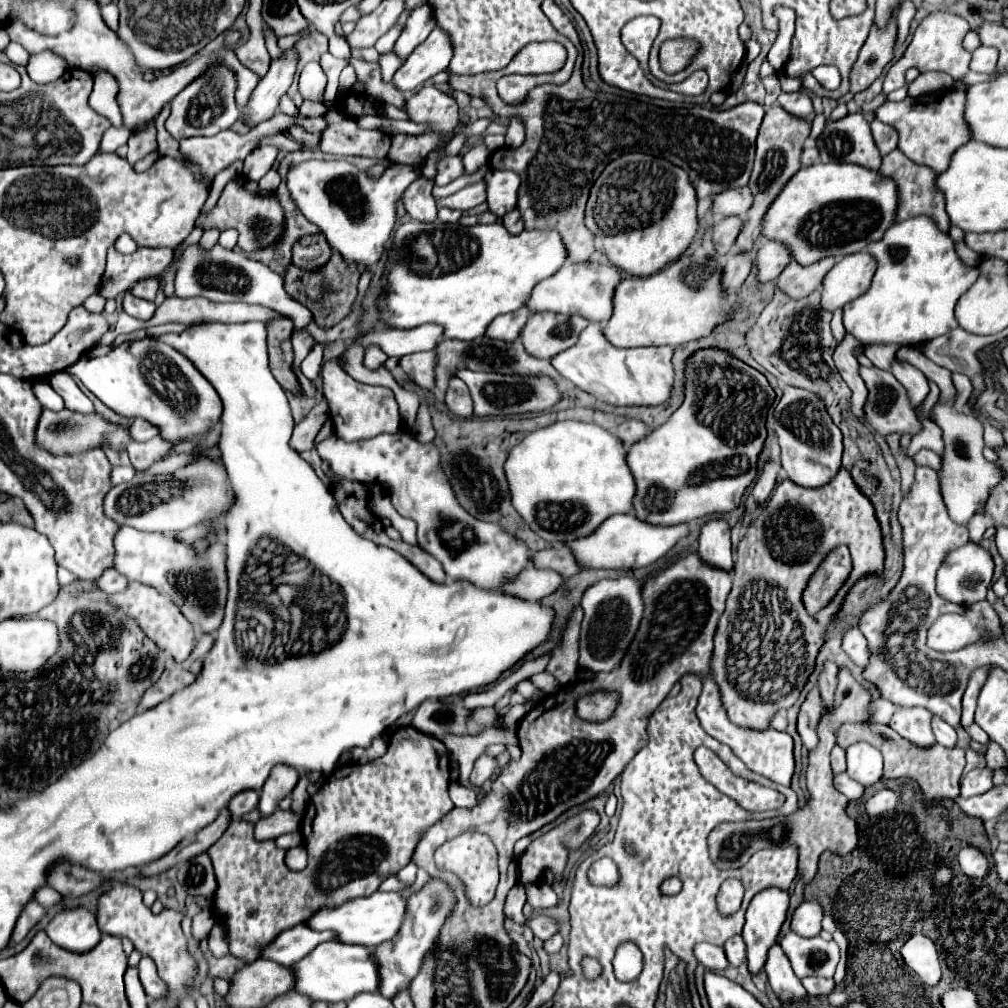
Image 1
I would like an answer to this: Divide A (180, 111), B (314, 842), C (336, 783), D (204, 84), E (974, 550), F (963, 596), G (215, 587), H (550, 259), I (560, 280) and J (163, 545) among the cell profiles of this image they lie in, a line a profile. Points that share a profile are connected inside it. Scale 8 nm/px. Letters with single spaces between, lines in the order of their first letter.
A D
B C
E F
G J
H
I

